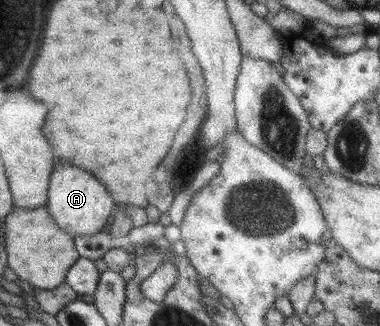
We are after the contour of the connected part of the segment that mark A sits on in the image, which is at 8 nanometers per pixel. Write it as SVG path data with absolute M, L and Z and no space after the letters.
M55 162L55 168L49 178L47 202L44 207L50 213L54 224L72 238L100 232L106 218L114 212L116 204L99 183L94 176L86 174L86 170Z

